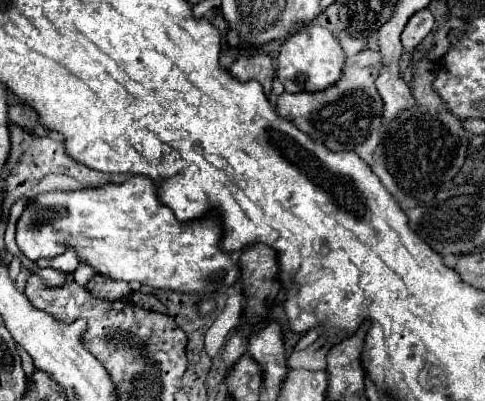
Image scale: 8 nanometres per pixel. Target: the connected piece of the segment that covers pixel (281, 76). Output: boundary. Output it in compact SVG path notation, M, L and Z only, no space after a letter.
M305 25L281 45L277 65L277 79L283 83L285 91L317 91L327 89L329 85L333 85L333 81L337 81L337 77L341 77L345 55L339 41L329 29L319 25Z

